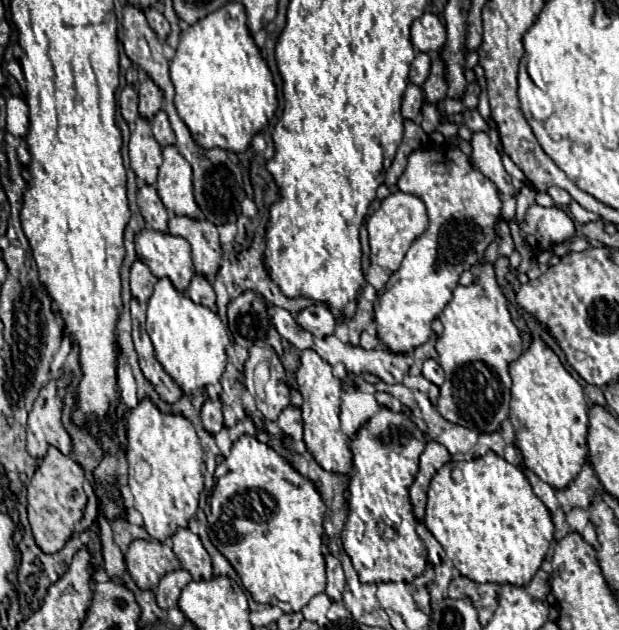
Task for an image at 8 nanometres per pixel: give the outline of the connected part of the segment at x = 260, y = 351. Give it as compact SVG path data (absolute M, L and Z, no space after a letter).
M252 346L244 362L246 390L256 398L256 406L266 422L276 422L278 414L290 404L284 366L272 346Z

